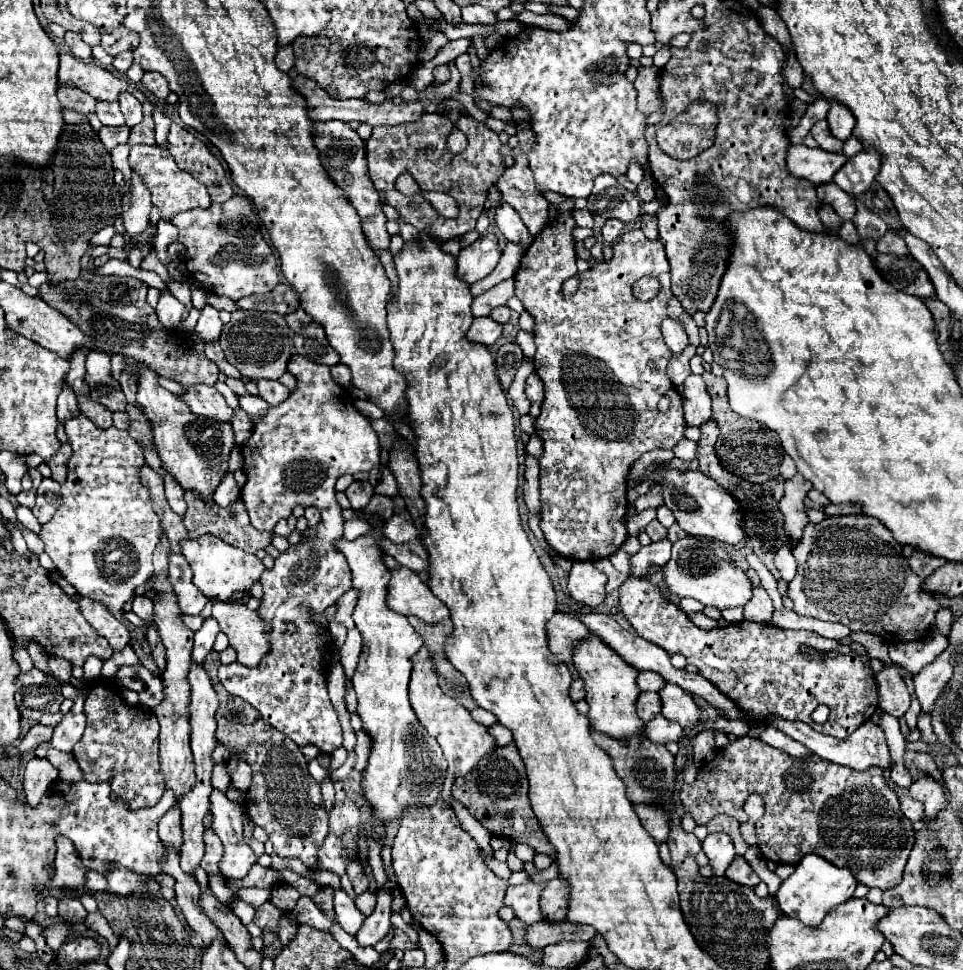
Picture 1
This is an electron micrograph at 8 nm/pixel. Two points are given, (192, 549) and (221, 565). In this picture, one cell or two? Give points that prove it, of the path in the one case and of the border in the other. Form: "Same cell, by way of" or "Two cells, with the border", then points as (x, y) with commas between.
Same cell, by way of (207, 559)

